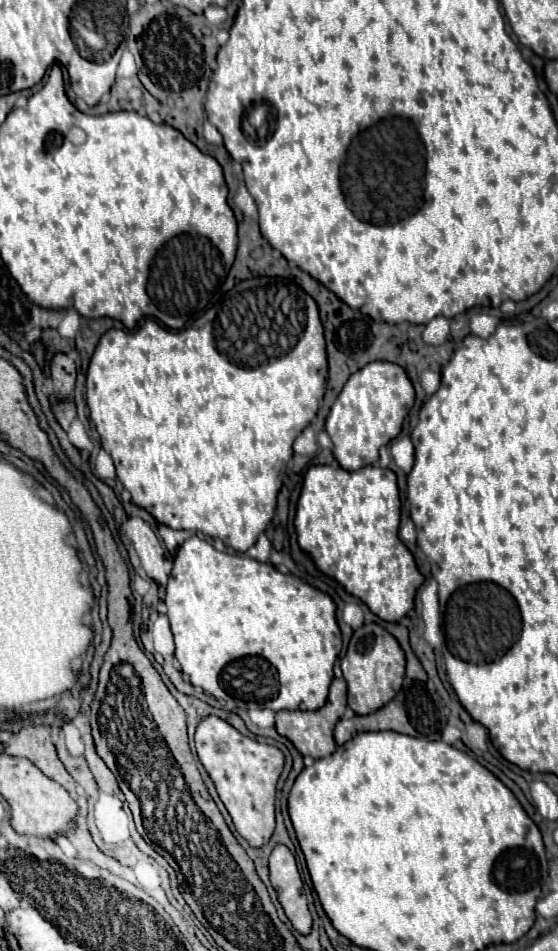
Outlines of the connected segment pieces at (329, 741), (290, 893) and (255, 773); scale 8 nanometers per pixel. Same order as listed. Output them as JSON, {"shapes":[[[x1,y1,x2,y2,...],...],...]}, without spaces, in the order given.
{"shapes":[[[334,678,329,689,327,705,323,705,317,711,299,711,299,709,297,711,277,711,275,727,281,735,285,735,299,749,301,755,311,755,315,759,321,759,321,757,331,755,337,749,335,739,333,739,333,727,343,717,345,707,347,707,347,683,343,678]],[[277,845,269,855,269,871,271,885,279,895,279,903,283,905,285,915,299,933,307,935,311,931,311,913,303,895,303,883,297,871,295,857,285,845]],[[217,715,201,719,195,731,195,747,199,761,213,779,217,793,235,823,235,829,249,841,249,845,265,845,275,831,275,787,285,763,283,751,241,735]]]}

